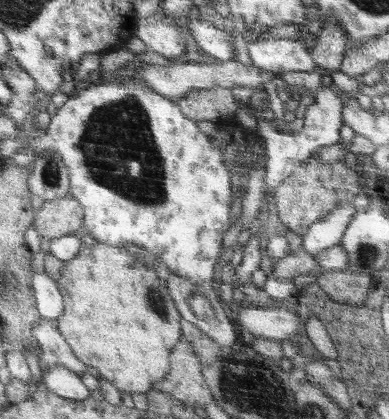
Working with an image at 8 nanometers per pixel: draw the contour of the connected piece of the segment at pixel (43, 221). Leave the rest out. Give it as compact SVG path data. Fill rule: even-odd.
M71 196L51 200L45 203L37 212L35 228L42 236L49 236L55 239L59 236L80 234L85 231L86 209L75 204Z

